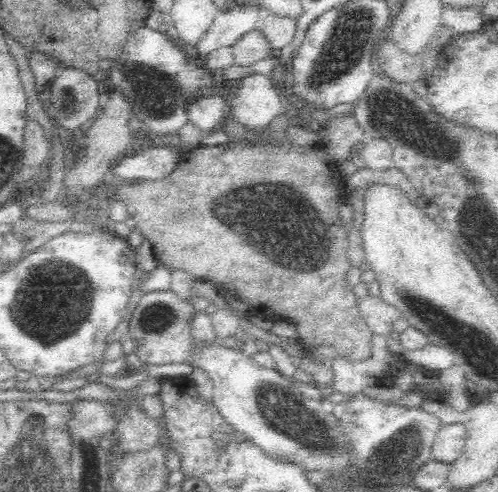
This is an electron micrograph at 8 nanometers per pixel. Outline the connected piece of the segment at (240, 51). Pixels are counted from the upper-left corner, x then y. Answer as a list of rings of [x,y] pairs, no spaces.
[[[260,28],[243,34],[232,46],[236,65],[251,67],[274,54],[271,42]]]

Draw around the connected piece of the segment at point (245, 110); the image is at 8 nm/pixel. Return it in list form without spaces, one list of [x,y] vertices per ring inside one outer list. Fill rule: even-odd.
[[[253,73],[243,77],[241,87],[232,97],[232,118],[254,134],[261,133],[276,118],[288,114],[270,76]]]

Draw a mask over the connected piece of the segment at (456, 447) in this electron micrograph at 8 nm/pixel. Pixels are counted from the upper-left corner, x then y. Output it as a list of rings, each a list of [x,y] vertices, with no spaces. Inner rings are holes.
[[[462,423],[443,425],[432,444],[430,458],[444,464],[454,462],[464,446],[465,438],[466,431]]]

